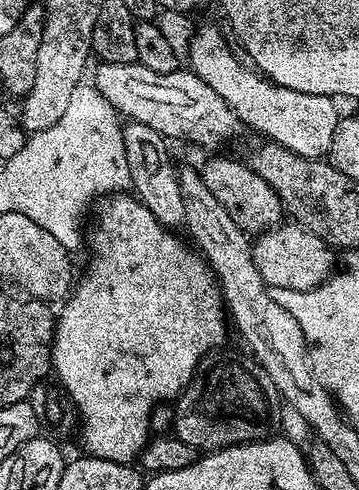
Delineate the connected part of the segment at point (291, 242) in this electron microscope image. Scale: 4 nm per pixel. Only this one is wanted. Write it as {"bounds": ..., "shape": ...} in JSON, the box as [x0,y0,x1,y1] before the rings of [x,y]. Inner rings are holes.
{"bounds":[252,224,335,290],"shape":[[[279,224],[255,237],[252,242],[254,264],[270,288],[311,290],[335,273],[335,251],[316,232],[308,232],[297,224]]]}

